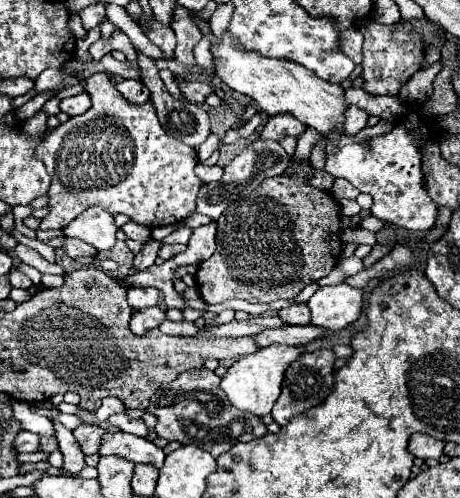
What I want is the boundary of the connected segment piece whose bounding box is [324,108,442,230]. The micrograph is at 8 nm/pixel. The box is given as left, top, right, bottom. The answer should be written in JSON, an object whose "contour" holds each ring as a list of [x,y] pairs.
{"contour":[[[408,110],[404,118],[388,132],[366,142],[348,142],[336,154],[326,156],[324,170],[336,178],[346,178],[360,192],[370,194],[374,204],[370,212],[390,224],[406,230],[430,230],[434,226],[438,208],[430,200],[422,182],[422,146],[442,136],[438,118],[422,116],[424,110]]]}

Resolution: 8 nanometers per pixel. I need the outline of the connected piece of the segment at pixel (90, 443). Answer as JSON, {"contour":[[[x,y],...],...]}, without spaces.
{"contour":[[[82,424],[74,430],[74,436],[82,448],[84,454],[96,454],[98,446],[100,446],[100,438],[106,430],[102,430],[100,426],[92,426],[92,424]]]}

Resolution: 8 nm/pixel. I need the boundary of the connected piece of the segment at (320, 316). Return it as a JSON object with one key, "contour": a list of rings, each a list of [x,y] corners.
{"contour":[[[340,282],[336,286],[320,286],[308,300],[308,308],[312,312],[310,324],[338,332],[360,318],[362,300],[364,290],[350,286],[348,282]]]}

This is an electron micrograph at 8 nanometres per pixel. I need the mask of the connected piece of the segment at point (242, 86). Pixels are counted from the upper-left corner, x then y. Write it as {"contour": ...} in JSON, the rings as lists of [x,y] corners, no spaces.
{"contour":[[[190,12],[194,18],[194,24],[200,28],[202,36],[210,42],[210,52],[214,56],[216,64],[216,76],[220,78],[222,84],[228,88],[250,96],[256,100],[256,104],[266,112],[268,116],[288,112],[296,116],[300,122],[306,126],[322,132],[328,136],[332,128],[338,128],[342,132],[342,122],[344,122],[344,88],[338,84],[330,84],[322,78],[318,78],[312,70],[306,70],[304,66],[298,66],[294,62],[284,62],[284,60],[274,60],[274,58],[262,58],[262,54],[254,54],[254,50],[242,50],[234,38],[230,38],[230,32],[224,30],[222,36],[214,36],[210,22],[206,18],[200,18],[198,14]]]}

